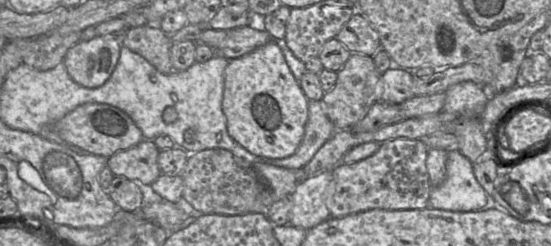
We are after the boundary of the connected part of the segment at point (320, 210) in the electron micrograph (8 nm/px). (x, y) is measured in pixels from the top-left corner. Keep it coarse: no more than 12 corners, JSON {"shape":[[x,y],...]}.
{"shape":[[323,171],[289,196],[290,225],[309,230],[331,217]]}

